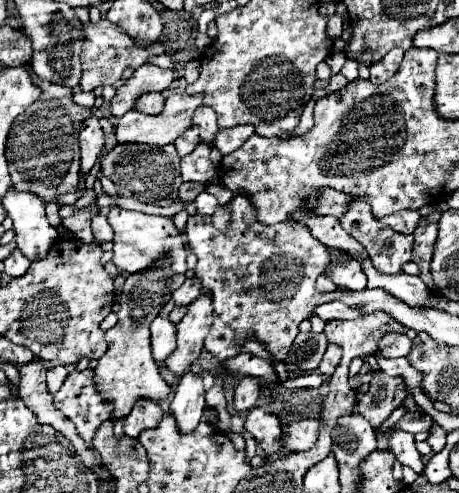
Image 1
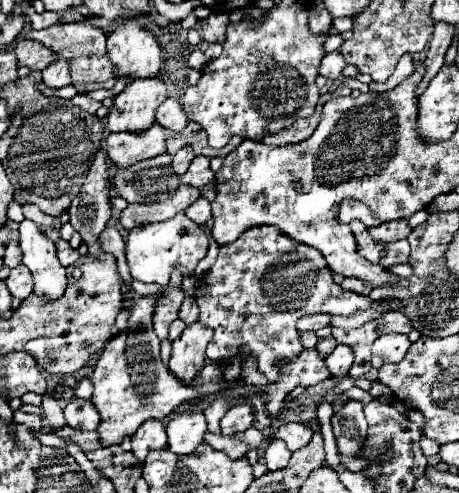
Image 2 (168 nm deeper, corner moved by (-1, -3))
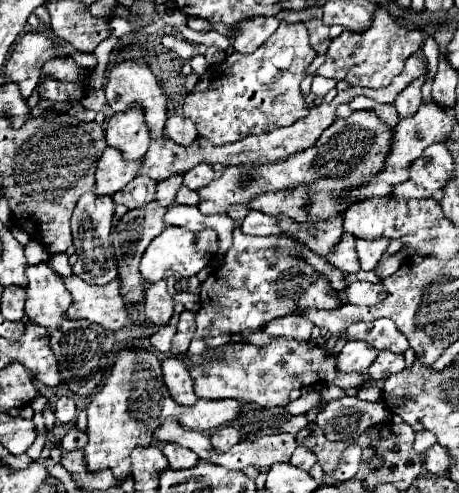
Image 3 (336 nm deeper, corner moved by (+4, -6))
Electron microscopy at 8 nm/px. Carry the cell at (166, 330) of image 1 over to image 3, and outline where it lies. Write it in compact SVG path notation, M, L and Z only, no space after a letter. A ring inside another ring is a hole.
M165 280L151 284L151 288L145 292L145 304L143 306L145 306L145 316L147 316L149 324L155 324L155 326L167 326L169 324L169 320L173 316L175 300L167 292Z

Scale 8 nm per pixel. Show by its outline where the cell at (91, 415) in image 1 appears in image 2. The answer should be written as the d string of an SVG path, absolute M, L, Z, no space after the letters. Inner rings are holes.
M72 397L64 409L64 419L70 427L76 429L98 429L100 417L90 401Z

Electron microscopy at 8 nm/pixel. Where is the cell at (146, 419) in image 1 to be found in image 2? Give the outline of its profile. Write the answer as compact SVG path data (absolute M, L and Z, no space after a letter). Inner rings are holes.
M160 421L144 423L144 427L140 427L140 431L136 431L136 435L132 435L132 453L136 455L140 465L144 465L146 455L150 451L164 449L166 445L168 445L168 439L166 439L166 431Z

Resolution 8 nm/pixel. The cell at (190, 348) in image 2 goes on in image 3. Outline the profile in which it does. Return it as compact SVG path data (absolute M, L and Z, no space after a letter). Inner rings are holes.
M169 356L163 360L163 380L175 402L183 406L191 406L197 402L197 396L193 392L195 380L191 378L189 368L185 366L183 358Z

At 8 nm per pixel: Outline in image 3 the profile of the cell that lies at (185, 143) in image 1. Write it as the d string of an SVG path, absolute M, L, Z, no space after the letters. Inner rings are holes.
M173 174L173 178L165 178L163 182L157 184L157 194L155 198L159 200L161 206L171 206L175 202L175 194L183 184L183 176L181 174Z

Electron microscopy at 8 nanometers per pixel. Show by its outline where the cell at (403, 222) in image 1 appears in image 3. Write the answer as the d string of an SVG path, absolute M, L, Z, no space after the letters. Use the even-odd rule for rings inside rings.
M359 238L357 240L357 254L359 254L361 270L373 270L373 266L381 258L381 254L387 250L389 242L391 242L389 238L377 238L377 240Z

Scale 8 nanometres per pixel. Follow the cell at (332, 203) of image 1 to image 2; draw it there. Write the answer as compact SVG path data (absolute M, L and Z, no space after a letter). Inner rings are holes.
M344 199L344 203L340 205L338 219L340 219L340 223L350 223L354 219L360 219L366 225L374 225L376 223L374 217L372 217L372 211L364 203L360 203L356 199L348 199L348 201Z

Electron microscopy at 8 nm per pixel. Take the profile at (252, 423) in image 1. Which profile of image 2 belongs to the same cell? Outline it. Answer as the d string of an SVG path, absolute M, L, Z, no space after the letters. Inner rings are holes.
M272 439L272 441L268 443L268 447L266 447L266 455L264 455L268 471L284 469L284 467L288 465L288 461L290 461L290 455L292 455L292 453L284 447L284 443L282 443L282 441Z

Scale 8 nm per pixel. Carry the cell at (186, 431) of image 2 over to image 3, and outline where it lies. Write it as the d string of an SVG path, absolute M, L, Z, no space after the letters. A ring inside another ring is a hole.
M165 442L163 444L163 454L169 460L169 468L173 470L183 470L183 468L191 468L197 464L197 454L191 450L185 450L183 446L175 446L175 442Z

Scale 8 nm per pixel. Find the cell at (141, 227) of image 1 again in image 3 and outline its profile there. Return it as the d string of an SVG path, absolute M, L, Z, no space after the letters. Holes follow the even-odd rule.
M167 226L157 238L153 238L151 246L147 246L147 250L143 252L139 272L141 272L141 278L145 278L147 282L163 280L167 270L179 272L181 276L189 278L189 276L195 276L201 268L205 268L215 254L217 254L217 234L213 230L191 234L181 226Z

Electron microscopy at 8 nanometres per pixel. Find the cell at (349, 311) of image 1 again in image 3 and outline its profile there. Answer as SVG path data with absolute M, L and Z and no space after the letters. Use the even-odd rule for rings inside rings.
M289 314L283 318L275 318L273 322L269 322L269 326L265 326L265 332L269 332L271 336L303 338L303 340L311 338L311 330L313 330L313 322L301 314Z

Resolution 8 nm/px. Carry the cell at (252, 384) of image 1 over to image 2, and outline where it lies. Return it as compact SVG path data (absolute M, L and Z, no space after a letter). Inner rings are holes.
M236 405L222 417L222 433L234 435L240 431L246 431L248 427L252 427L252 423L254 423L252 407L250 405Z

